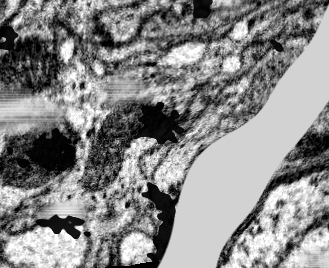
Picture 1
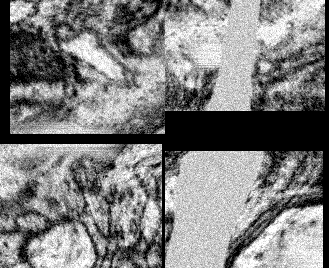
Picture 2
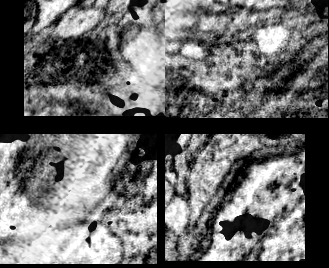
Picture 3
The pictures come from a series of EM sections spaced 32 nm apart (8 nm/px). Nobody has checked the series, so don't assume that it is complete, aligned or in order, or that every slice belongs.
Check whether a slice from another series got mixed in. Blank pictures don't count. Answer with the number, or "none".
none

